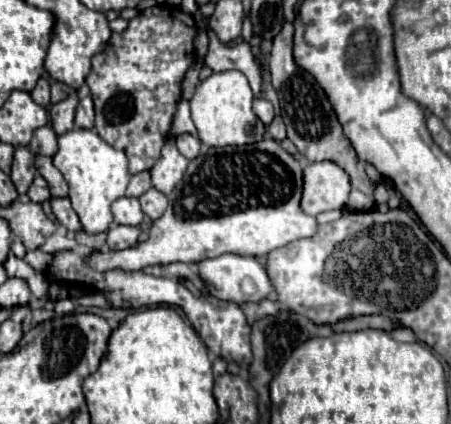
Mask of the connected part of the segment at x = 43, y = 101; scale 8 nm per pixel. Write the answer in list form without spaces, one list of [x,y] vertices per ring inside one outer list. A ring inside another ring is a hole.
[[[40,79],[36,83],[36,89],[30,93],[32,99],[40,105],[40,107],[50,107],[50,85],[48,85],[48,79]]]

